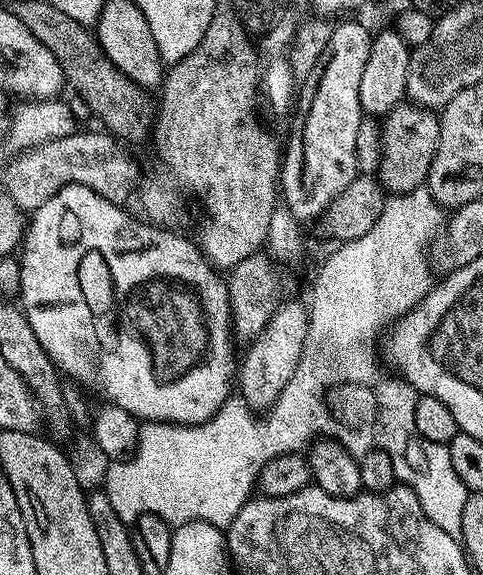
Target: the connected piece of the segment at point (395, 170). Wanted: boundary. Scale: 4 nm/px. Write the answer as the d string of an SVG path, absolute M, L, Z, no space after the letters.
M411 101L399 103L385 116L382 123L382 156L376 177L387 192L403 195L425 184L440 141L439 118L437 110Z

